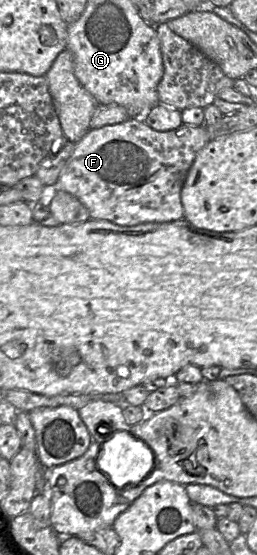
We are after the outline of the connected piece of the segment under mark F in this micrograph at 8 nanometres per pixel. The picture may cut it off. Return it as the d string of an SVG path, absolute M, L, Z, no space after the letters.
M132 117L122 123L105 125L101 128L90 129L77 143L74 151L62 169L56 185L58 191L63 190L75 196L88 210L91 219L108 220L120 226L131 226L146 222L169 222L184 218L181 201L181 190L187 173L198 152L210 141L206 127L182 123L178 128L168 131L156 131L146 124L144 117Z

